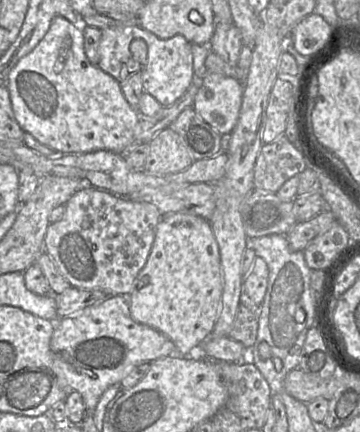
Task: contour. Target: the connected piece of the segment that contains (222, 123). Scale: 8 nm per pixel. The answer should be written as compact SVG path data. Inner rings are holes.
M206 73L192 108L222 135L231 133L237 124L242 98L243 86L237 79L218 73Z

